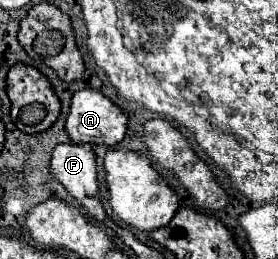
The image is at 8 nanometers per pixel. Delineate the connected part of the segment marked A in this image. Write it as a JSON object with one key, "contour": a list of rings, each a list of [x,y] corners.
{"contour":[[[81,89],[73,93],[71,109],[65,119],[65,133],[71,141],[81,143],[81,145],[113,147],[115,143],[123,139],[125,129],[127,129],[127,115],[117,105],[113,105],[103,93],[95,89]]]}

